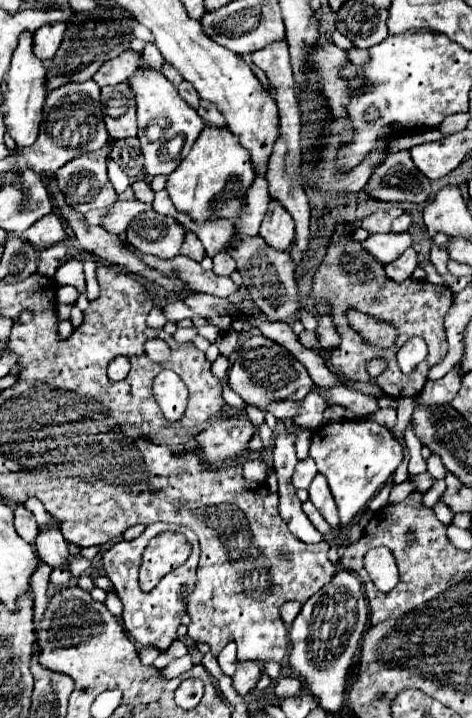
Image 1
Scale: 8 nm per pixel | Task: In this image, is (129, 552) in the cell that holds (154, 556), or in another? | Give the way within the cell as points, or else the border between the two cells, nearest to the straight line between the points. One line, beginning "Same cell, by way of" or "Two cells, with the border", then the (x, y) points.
Two cells, with the border (168, 532), (161, 533), (152, 538), (149, 545), (147, 545), (145, 552), (142, 554), (139, 582)

